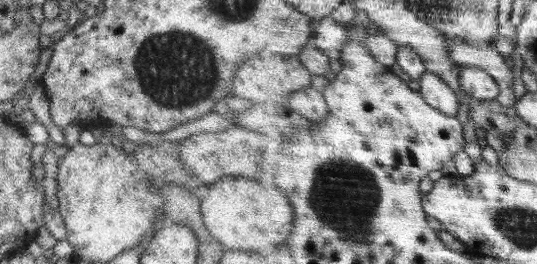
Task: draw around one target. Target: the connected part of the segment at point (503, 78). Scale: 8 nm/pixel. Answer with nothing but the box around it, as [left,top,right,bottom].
[449,39,519,106]

